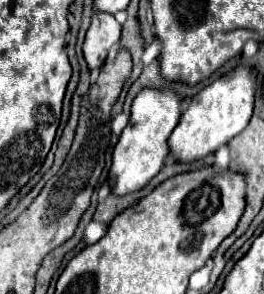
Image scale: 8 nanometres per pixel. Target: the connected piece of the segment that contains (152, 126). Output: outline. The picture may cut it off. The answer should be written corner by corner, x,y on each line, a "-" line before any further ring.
145,88
137,94
131,106
129,124
121,132
119,142
111,154
111,170
109,170
107,182
113,196
127,196
141,190
161,170
169,154
167,138
177,126
179,116
181,116
181,98
177,94
169,90
161,92
153,88

